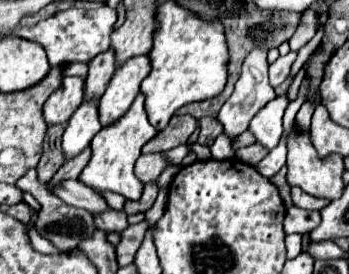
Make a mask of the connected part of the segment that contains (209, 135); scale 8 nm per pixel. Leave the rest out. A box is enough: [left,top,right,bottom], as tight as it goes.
[198,117,222,147]

